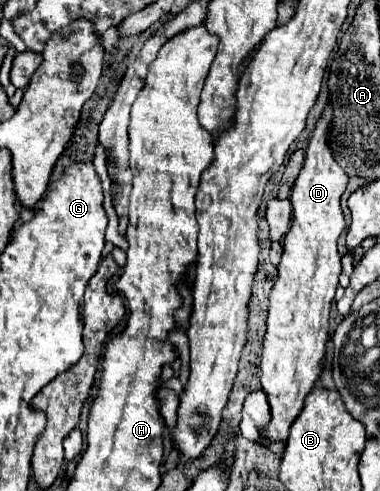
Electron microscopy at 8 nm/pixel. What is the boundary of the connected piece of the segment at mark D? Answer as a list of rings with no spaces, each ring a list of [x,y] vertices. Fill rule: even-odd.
[[[328,105],[318,119],[314,133],[310,135],[306,161],[292,189],[290,201],[294,207],[294,219],[284,237],[284,255],[278,265],[278,279],[270,293],[268,331],[264,335],[260,379],[272,409],[272,421],[262,433],[274,441],[288,439],[288,429],[302,411],[304,397],[310,393],[312,385],[322,373],[330,307],[338,287],[338,275],[342,271],[336,239],[346,227],[340,197],[346,189],[348,175],[334,161],[332,151],[328,149],[326,135],[330,121],[332,109]]]

